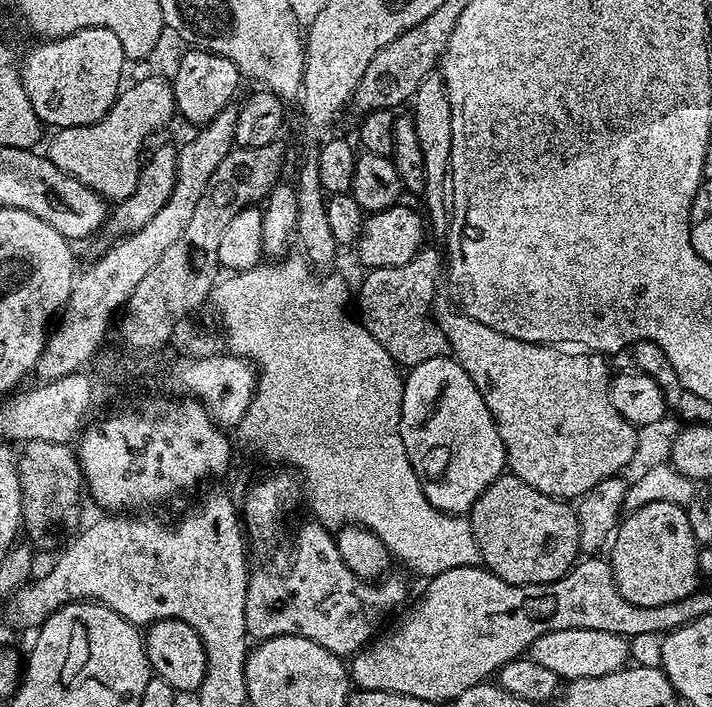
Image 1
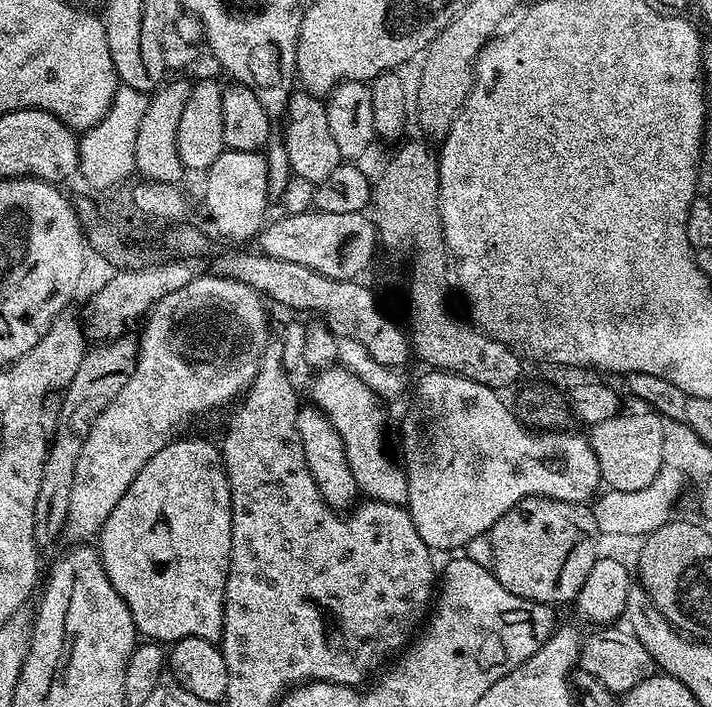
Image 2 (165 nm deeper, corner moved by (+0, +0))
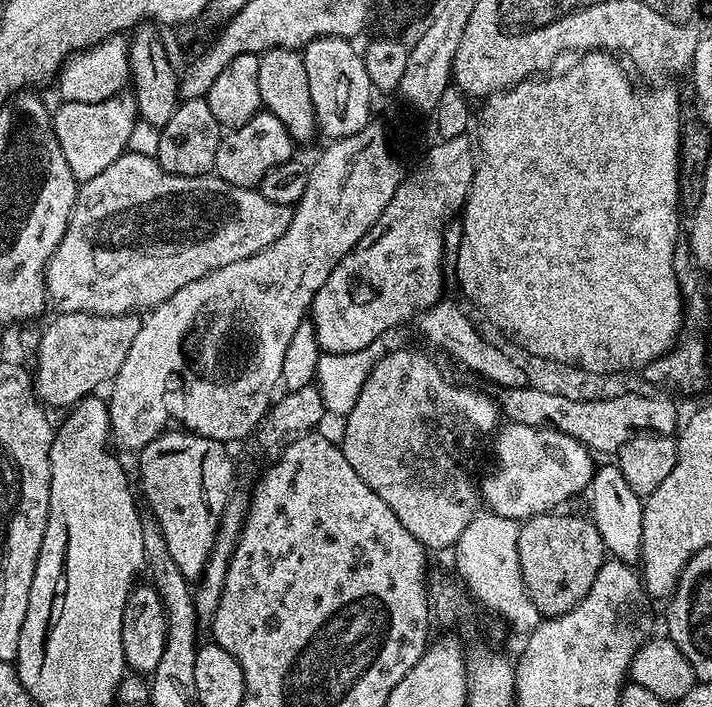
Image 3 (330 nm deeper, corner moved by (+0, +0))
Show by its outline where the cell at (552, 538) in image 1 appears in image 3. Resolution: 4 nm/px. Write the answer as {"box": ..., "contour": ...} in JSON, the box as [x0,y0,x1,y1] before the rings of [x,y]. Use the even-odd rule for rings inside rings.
{"box":[518,511,606,618],"contour":[[[563,511],[543,512],[541,516],[531,516],[523,521],[518,534],[518,562],[522,578],[525,580],[525,588],[534,606],[540,611],[541,617],[551,618],[561,616],[570,611],[594,586],[594,578],[598,570],[604,564],[606,553],[604,543],[598,534],[598,530],[592,525],[591,519],[580,516],[563,516]]]}

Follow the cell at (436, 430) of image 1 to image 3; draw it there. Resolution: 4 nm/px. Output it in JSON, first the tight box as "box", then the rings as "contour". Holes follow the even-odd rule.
{"box":[482,422,593,522],"contour":[[[508,422],[495,433],[492,442],[496,469],[485,478],[484,484],[482,480],[482,500],[488,503],[489,513],[523,522],[531,516],[541,516],[543,512],[557,511],[564,506],[560,504],[580,491],[581,495],[592,483],[593,453],[570,434],[549,427],[535,428]]]}

